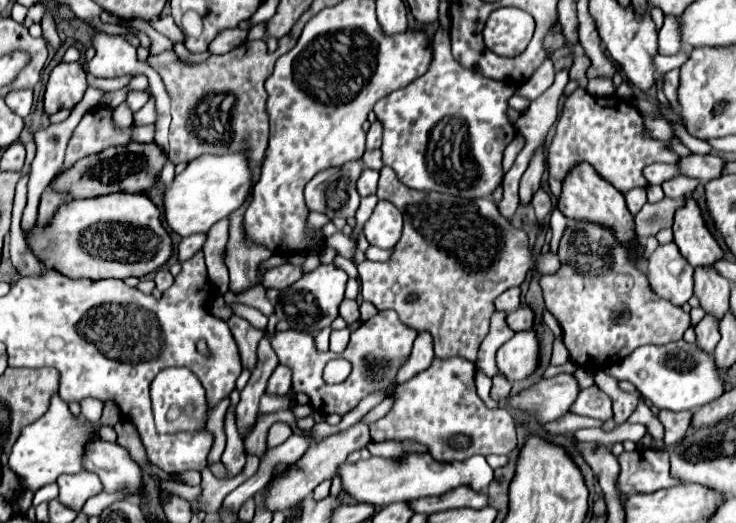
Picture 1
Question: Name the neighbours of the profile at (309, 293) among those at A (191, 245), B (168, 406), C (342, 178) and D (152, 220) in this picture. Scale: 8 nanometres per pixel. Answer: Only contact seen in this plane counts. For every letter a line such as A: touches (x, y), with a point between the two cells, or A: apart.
A: apart
B: apart
C: apart
D: apart

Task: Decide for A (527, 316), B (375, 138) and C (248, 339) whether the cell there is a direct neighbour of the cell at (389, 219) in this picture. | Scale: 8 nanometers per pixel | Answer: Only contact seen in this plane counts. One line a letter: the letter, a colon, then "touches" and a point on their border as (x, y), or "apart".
A: apart
B: apart
C: apart

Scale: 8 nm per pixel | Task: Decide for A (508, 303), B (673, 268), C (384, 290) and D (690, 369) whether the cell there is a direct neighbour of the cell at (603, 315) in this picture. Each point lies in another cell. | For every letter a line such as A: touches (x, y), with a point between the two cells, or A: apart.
A: apart
B: touches (656, 292)
C: touches (559, 267)
D: touches (642, 346)

